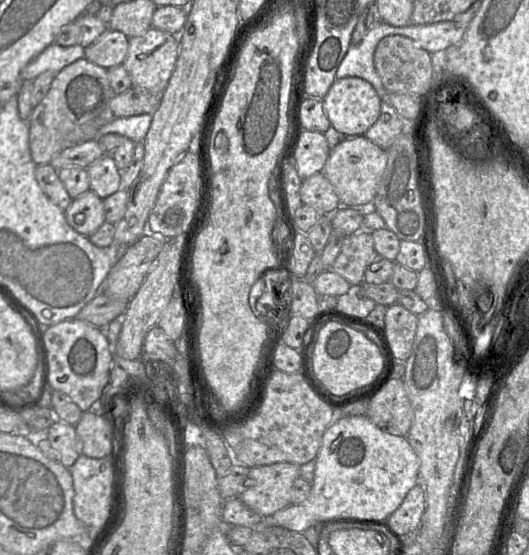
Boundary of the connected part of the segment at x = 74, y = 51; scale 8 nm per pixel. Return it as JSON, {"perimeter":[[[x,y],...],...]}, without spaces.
{"perimeter":[[[53,43],[23,68],[21,78],[23,81],[32,80],[45,71],[58,73],[82,58],[85,58],[85,48],[82,45],[62,47]]]}

